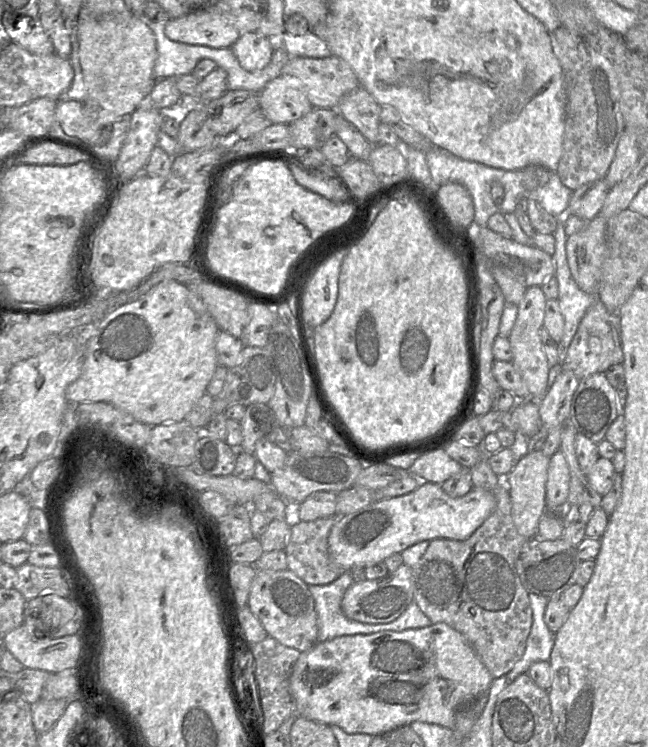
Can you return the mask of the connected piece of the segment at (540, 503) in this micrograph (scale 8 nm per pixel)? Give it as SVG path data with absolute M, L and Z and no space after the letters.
M533 451L520 454L512 471L503 478L512 501L511 515L517 531L525 538L537 536L541 516L547 511L546 482L550 458L542 452Z

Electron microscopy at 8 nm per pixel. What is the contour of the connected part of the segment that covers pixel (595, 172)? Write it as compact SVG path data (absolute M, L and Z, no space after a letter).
M560 26L551 32L551 44L563 71L566 94L563 151L556 173L564 186L575 191L584 184L604 179L614 159L624 130L619 82L613 63L576 33Z

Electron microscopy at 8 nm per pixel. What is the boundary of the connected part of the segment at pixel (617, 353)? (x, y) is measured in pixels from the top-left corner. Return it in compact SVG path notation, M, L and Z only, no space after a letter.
M596 300L582 318L565 355L562 370L571 371L579 380L595 373L604 373L610 366L623 363L621 327L618 312L610 312Z

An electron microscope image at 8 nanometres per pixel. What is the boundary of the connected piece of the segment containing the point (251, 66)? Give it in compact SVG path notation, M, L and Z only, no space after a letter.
M248 32L240 36L231 49L244 70L255 72L269 64L275 50L275 40Z

